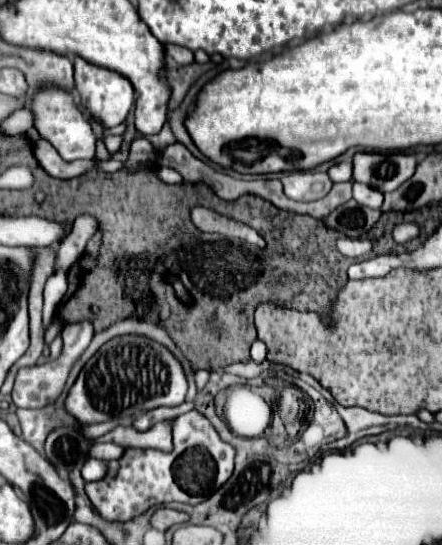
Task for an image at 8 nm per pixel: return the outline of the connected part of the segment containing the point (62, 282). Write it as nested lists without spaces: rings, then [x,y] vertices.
[[[62,269],[51,275],[44,287],[44,303],[42,311],[43,327],[50,324],[52,317],[54,316],[57,306],[63,298],[68,288],[67,269]]]

